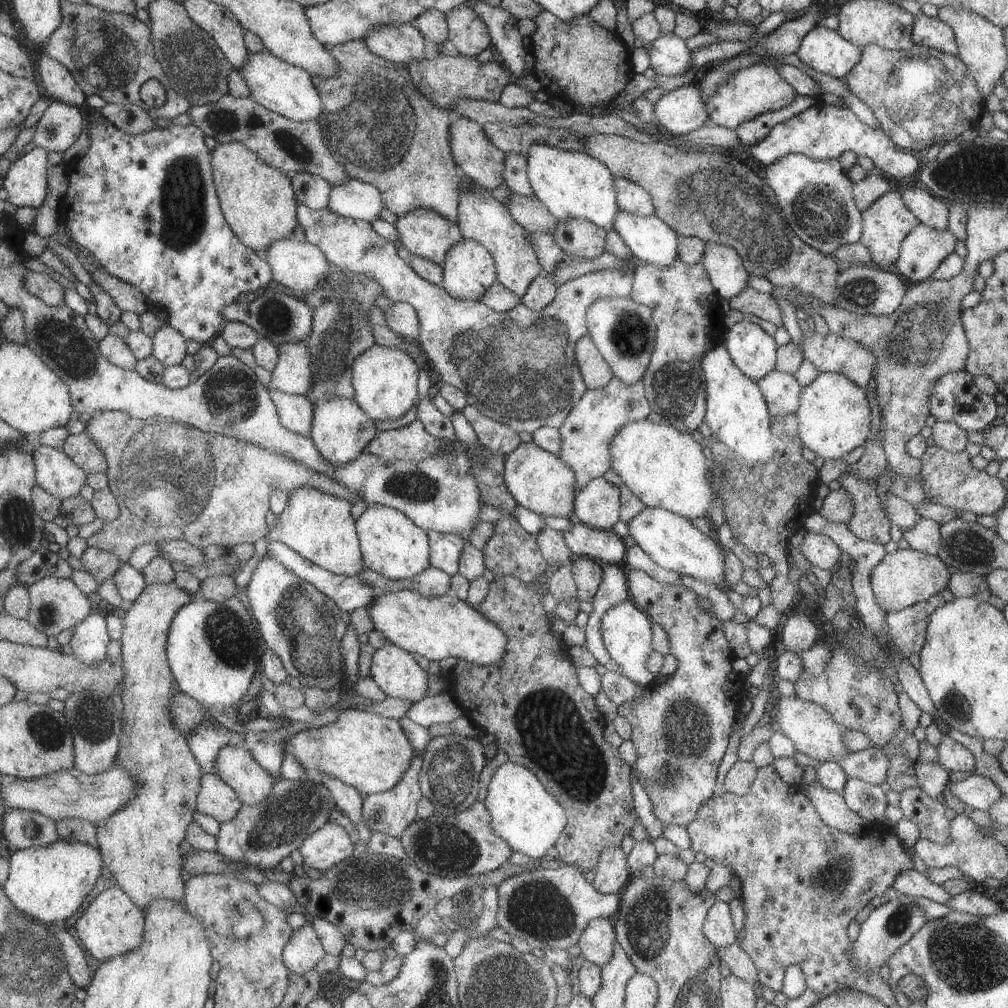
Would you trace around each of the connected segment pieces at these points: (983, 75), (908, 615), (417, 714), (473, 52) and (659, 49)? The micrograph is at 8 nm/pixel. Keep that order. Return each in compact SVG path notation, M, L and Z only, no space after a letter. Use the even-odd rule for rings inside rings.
M951 6L938 8L936 18L953 30L957 46L955 57L965 64L968 72L971 72L979 94L987 102L989 94L992 94L993 88L1000 83L1001 74L1007 66L1007 48L1003 30L971 10L954 9Z
M939 595L931 596L928 600L913 604L908 608L885 614L885 624L891 636L891 650L908 658L910 654L918 654L925 644L927 618L931 612L945 601Z
M451 692L425 696L415 703L411 703L407 712L403 714L414 724L428 729L432 725L447 724L463 716L460 704L456 702Z
M455 6L444 14L447 29L447 47L453 53L463 57L477 57L488 49L491 40L483 20L465 6Z
M660 34L649 46L649 67L655 75L671 78L693 68L691 51L687 50L685 41L675 34Z

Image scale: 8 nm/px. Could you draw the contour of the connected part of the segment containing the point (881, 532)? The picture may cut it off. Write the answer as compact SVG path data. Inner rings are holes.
M845 474L836 481L853 502L853 515L847 524L849 532L857 540L879 545L889 542L889 529L892 525L878 502L875 484L871 480L861 480L855 474Z

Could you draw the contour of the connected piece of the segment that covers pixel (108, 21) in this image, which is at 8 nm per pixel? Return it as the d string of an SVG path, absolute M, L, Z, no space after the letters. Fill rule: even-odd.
M68 1L62 2L62 23L43 44L46 56L41 56L37 62L37 74L43 90L51 100L63 102L70 106L81 106L85 101L85 95L96 95L105 100L105 103L125 105L139 103L139 88L147 80L157 80L165 90L165 102L161 106L147 107L145 112L151 118L171 119L189 110L187 100L178 96L172 89L165 72L161 69L160 62L155 59L153 44L149 28L142 24L134 16L107 12L89 4L75 4Z

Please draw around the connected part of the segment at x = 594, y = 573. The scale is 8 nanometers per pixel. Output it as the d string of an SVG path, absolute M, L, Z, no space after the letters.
M573 557L571 562L576 598L578 601L590 601L595 595L599 582L601 582L602 565L586 557Z

